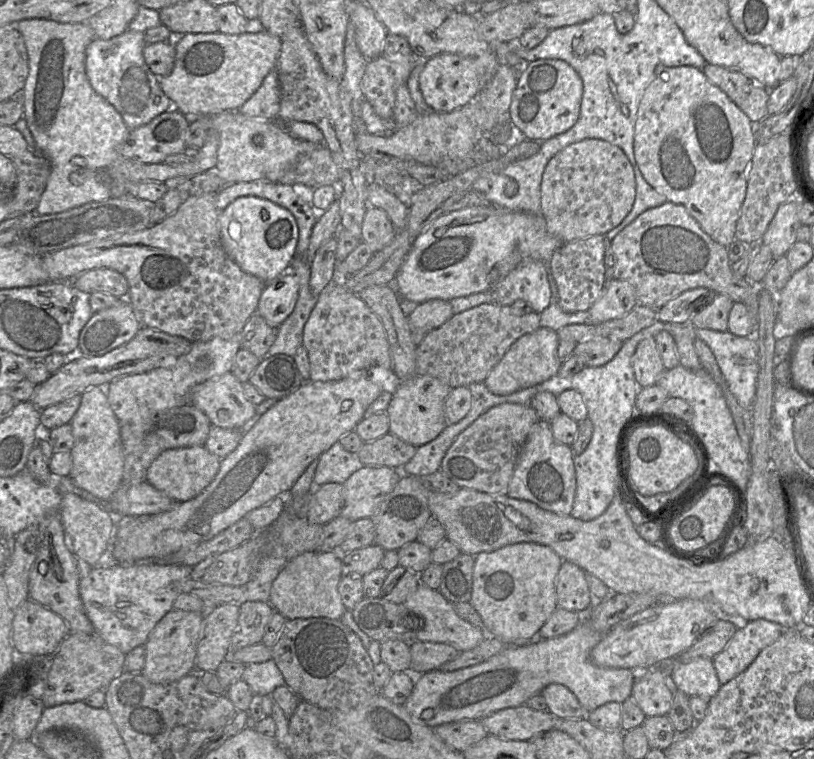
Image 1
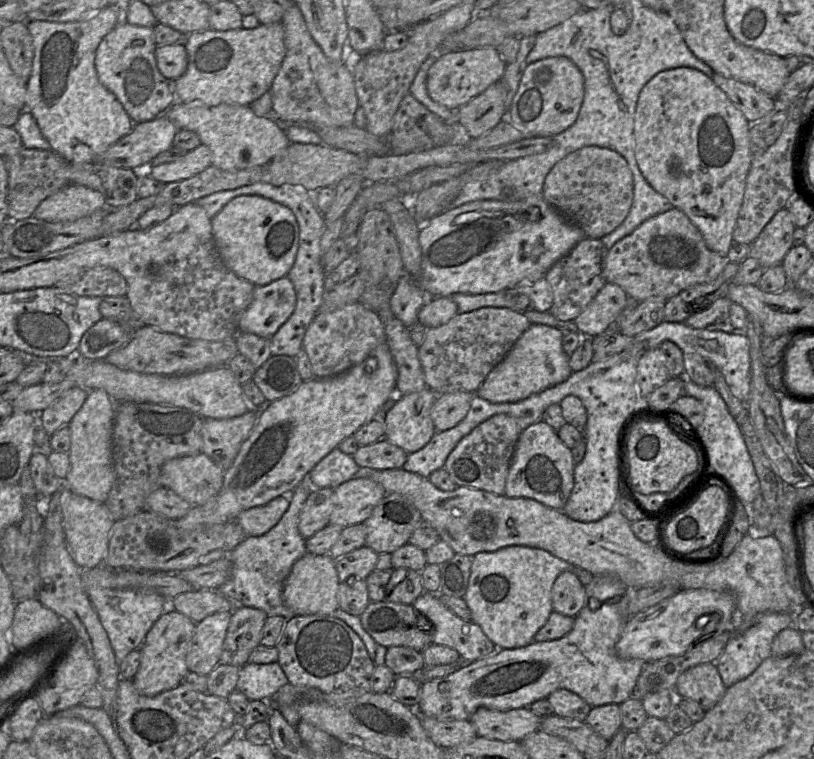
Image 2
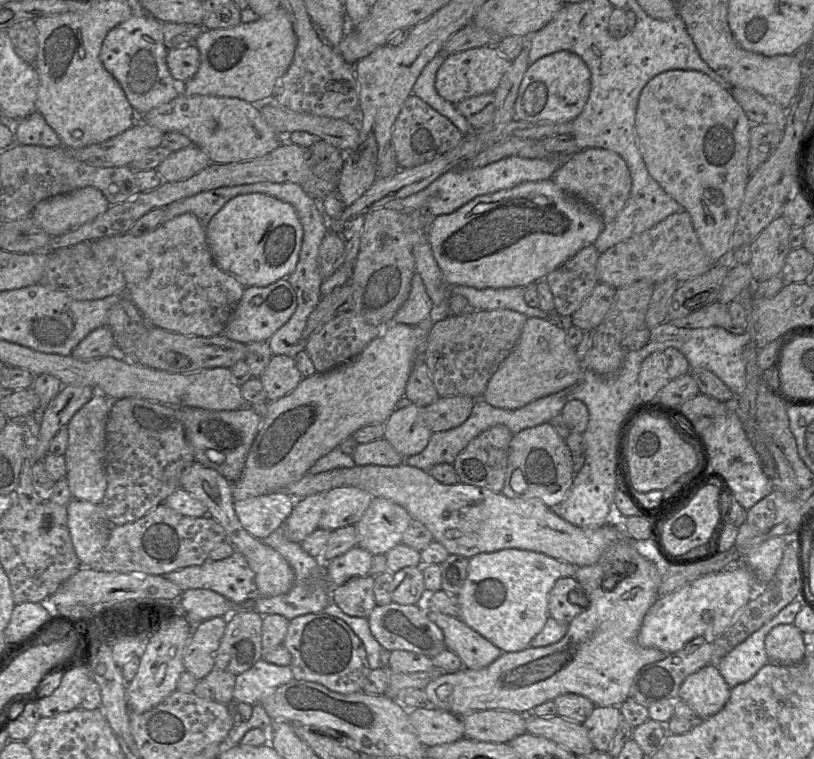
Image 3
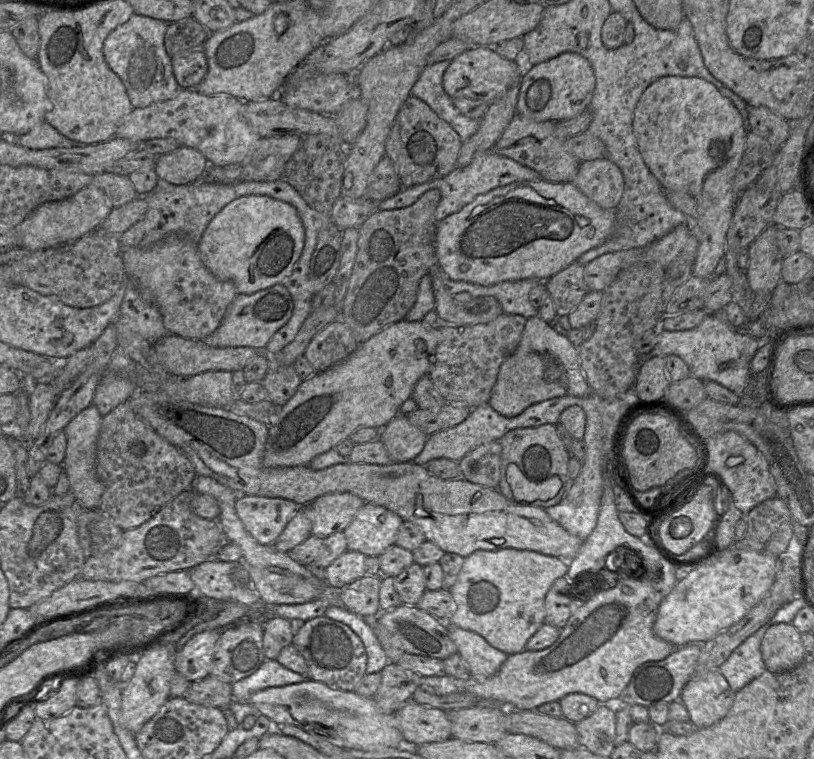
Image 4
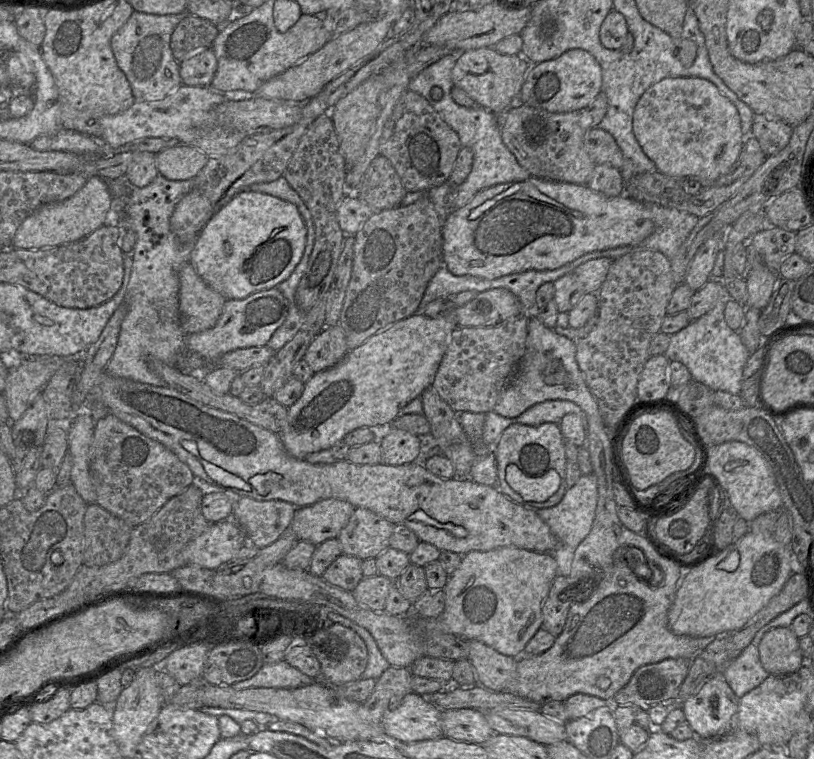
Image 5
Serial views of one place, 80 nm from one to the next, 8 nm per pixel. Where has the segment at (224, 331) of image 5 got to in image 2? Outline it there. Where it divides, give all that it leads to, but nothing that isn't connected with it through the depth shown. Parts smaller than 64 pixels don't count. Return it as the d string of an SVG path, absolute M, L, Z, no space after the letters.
M288 276L256 285L253 300L239 320L238 333L271 339L292 315L295 306L296 292Z

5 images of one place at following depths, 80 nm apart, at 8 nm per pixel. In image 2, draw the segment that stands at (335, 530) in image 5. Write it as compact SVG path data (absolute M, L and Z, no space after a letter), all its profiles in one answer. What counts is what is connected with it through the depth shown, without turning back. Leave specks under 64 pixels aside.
M353 478L334 489L329 524L347 527L364 523L386 496L382 485L370 478Z

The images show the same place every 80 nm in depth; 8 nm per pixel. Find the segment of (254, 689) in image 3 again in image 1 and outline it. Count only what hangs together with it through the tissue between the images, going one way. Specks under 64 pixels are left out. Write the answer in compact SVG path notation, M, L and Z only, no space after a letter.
M273 659L254 664L246 664L242 675L255 695L271 696L272 692L285 685L285 679Z

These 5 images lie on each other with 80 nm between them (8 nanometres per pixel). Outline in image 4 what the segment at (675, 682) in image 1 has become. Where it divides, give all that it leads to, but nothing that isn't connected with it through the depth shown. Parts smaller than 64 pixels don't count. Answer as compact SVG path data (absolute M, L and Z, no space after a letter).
M719 670L694 674L682 689L680 700L695 729L708 728L723 719L734 702L735 692Z

